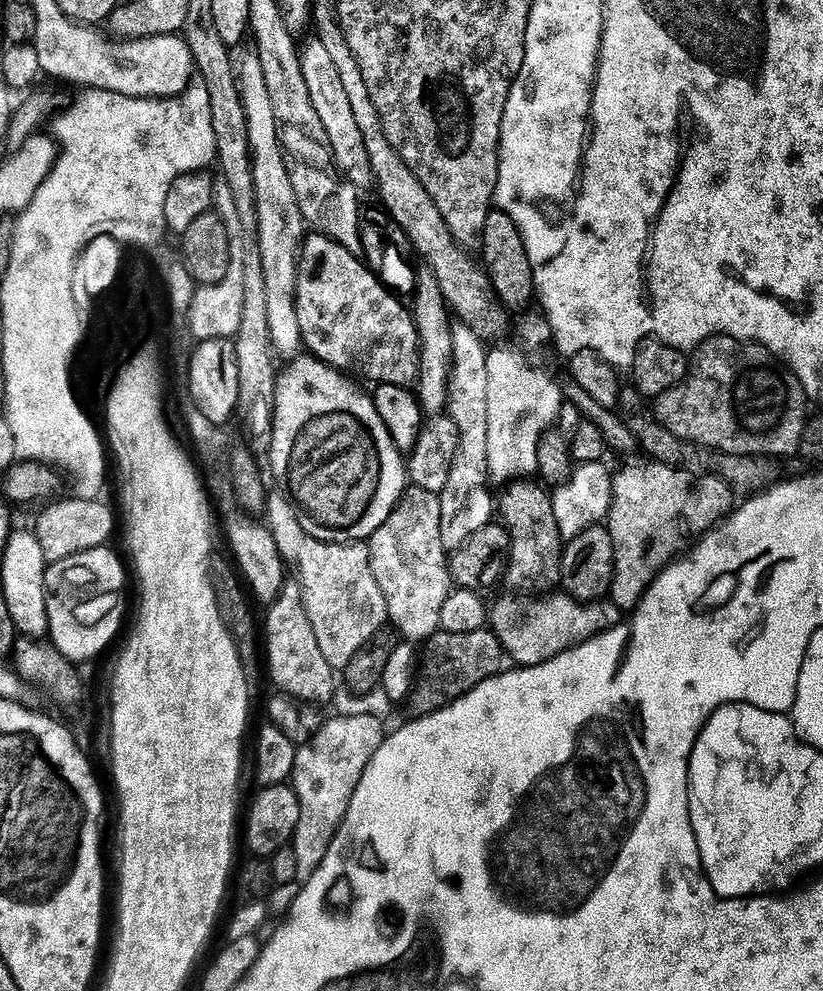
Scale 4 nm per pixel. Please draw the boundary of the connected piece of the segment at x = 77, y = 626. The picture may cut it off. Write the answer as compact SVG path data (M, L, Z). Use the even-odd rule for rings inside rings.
M108 546L95 548L67 561L48 593L50 639L73 662L98 659L119 638L128 616L130 572L110 549Z

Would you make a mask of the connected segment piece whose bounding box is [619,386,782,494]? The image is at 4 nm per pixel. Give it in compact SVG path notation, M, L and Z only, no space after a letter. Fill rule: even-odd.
M625 387L620 394L619 411L626 417L628 429L636 436L636 443L644 448L645 457L651 458L655 463L668 464L671 468L683 468L685 472L700 472L700 460L704 463L703 471L708 474L715 473L723 477L731 484L737 493L759 494L767 492L769 488L781 483L780 476L781 461L767 456L729 456L726 452L715 450L702 451L701 445L692 444L681 436L676 436L666 425L660 423L655 415L648 413L645 397L635 387ZM628 415L628 416L627 416ZM700 452L702 453L700 456Z

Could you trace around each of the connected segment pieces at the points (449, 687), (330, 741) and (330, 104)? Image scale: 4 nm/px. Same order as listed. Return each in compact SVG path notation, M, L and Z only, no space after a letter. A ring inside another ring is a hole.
M443 630L427 641L428 653L423 653L424 669L418 672L418 687L414 692L414 700L420 710L439 710L468 695L479 684L490 678L500 676L503 672L512 671L514 665L506 654L502 642L491 630L474 634L450 634Z
M355 714L336 718L329 726L328 733L313 746L312 752L305 756L303 753L294 776L294 787L302 806L300 829L296 832L294 841L301 877L315 876L323 864L329 845L337 839L348 818L352 799L356 796L364 771L384 745L385 739L384 724L378 717Z
M312 38L308 46L303 47L301 59L312 104L314 104L314 108L316 108L316 112L318 112L322 124L324 124L326 130L324 136L334 154L335 163L350 181L359 188L363 187L365 185L364 179L368 181L373 179L371 160L368 150L366 150L364 135L356 121L350 98L342 83L340 72L334 63L332 54L327 51L318 38Z

